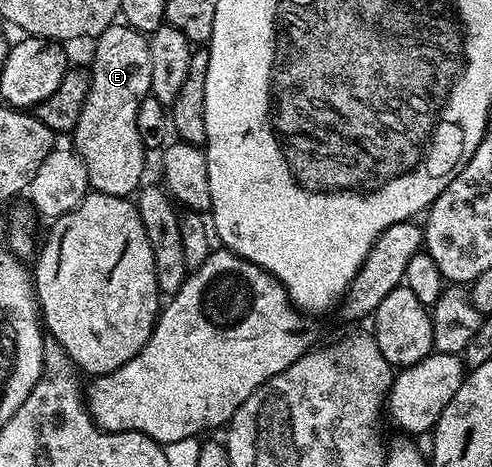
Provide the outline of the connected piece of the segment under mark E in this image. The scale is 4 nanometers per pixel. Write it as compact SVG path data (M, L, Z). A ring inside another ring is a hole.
M114 22L95 37L96 49L92 52L92 68L86 102L74 129L74 149L85 164L88 183L95 191L111 196L131 197L141 187L144 176L144 155L146 149L142 138L138 138L138 106L152 91L150 86L150 46L145 33L134 30L123 22Z

